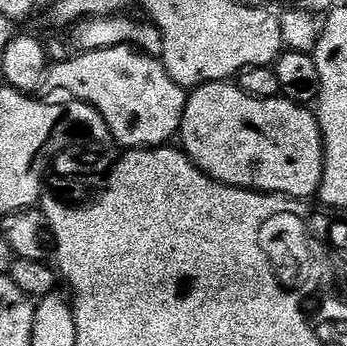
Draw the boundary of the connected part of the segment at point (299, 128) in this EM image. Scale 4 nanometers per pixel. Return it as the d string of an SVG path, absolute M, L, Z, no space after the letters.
M232 81L208 82L205 86L197 87L185 99L185 111L179 131L179 142L185 153L189 155L190 160L208 178L213 178L216 182L222 182L228 186L238 186L240 190L260 190L262 194L280 194L290 200L309 200L312 194L314 197L320 191L323 168L325 167L325 145L321 139L321 126L317 122L316 113L309 106L300 106L287 97L252 98L250 94L241 90L240 85L234 84Z

